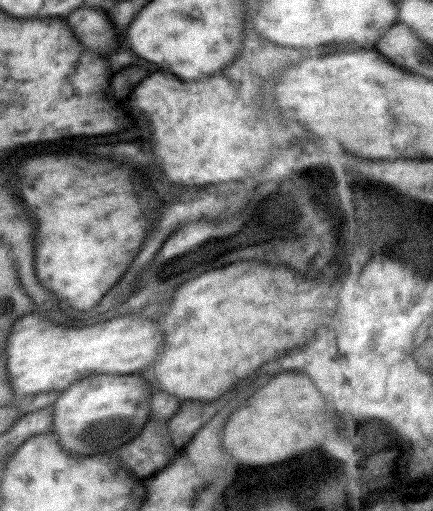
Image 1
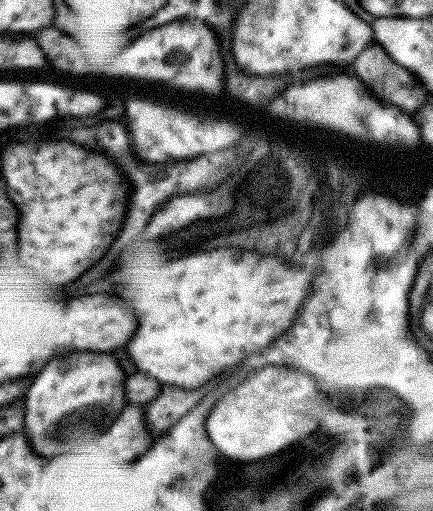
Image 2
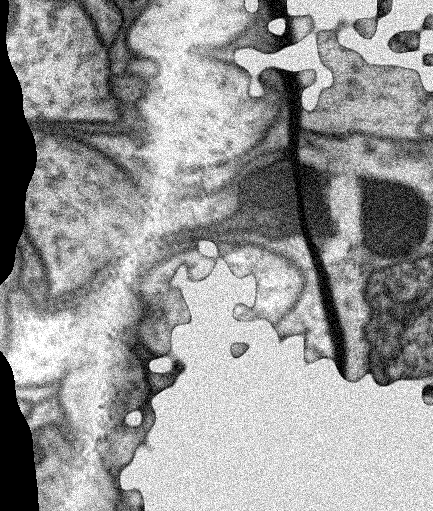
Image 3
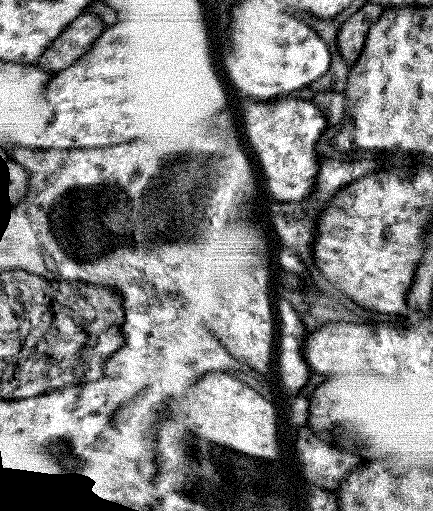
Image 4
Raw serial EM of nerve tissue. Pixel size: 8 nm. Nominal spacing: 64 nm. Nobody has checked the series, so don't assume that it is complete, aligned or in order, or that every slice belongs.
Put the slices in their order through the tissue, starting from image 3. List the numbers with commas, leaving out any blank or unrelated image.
3, 4, 2, 1

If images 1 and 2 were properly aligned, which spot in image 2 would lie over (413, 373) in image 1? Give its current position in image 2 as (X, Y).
(421, 342)

